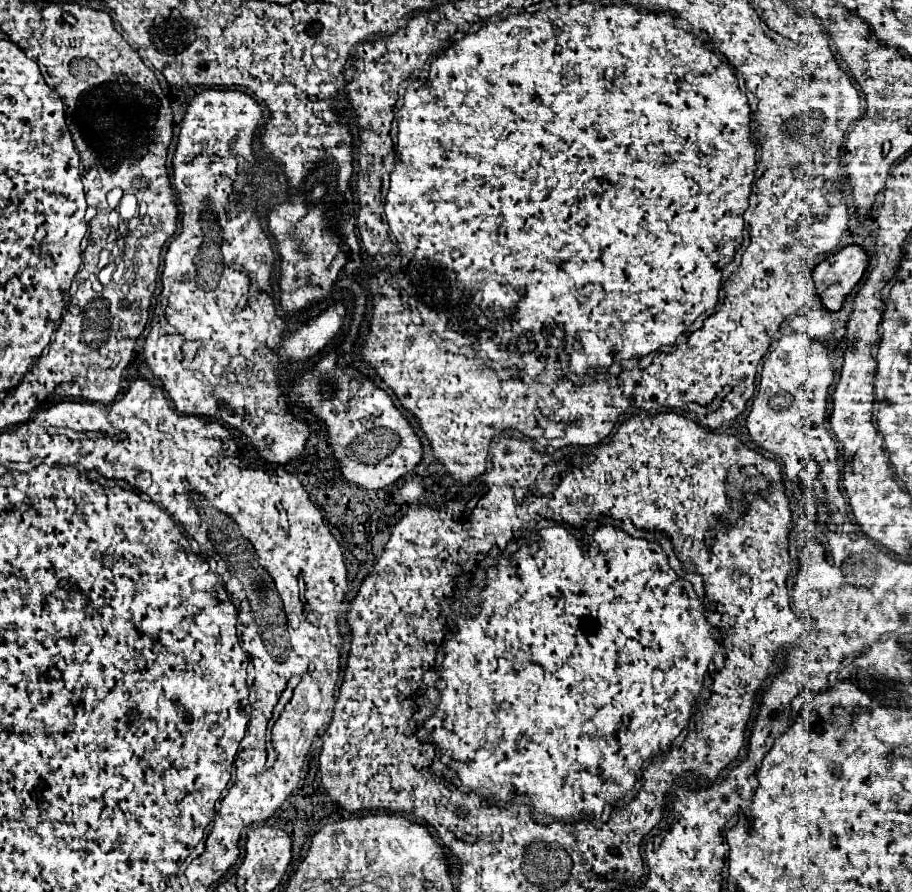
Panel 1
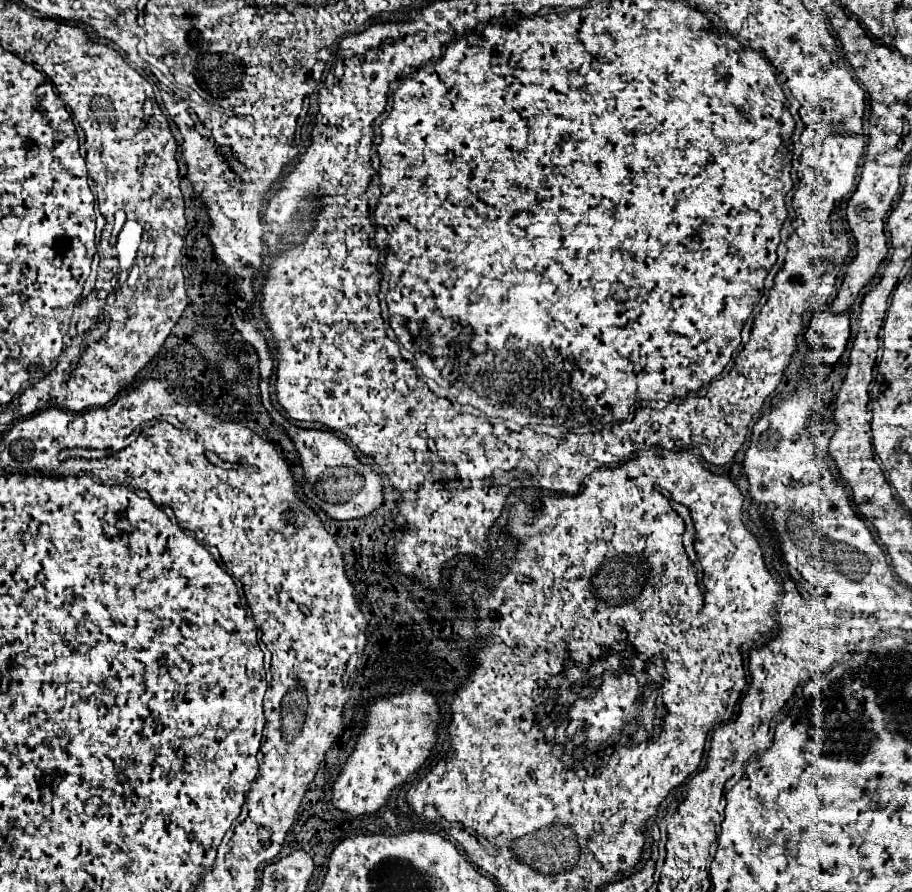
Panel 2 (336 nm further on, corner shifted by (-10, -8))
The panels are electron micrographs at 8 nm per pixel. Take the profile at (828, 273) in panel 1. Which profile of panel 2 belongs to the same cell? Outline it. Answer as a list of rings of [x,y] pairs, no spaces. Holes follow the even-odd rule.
[[[830,311],[818,313],[806,333],[808,347],[812,351],[824,349],[824,367],[836,365],[840,355],[846,349],[846,341],[850,337],[850,315],[832,315]]]

